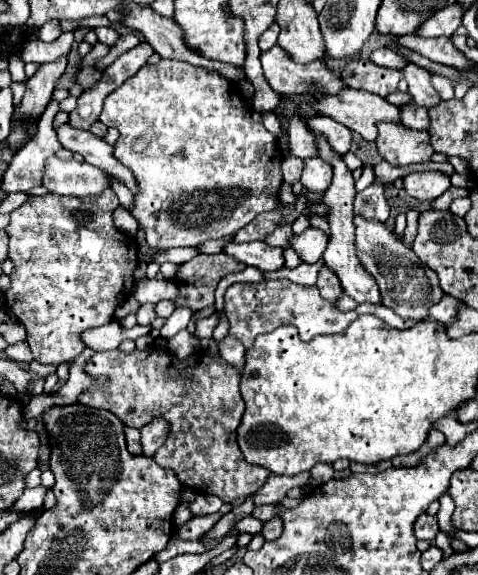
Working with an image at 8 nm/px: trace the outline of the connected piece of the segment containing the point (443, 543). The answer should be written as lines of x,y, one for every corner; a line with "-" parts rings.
439,530
435,537
435,545
443,551
443,559
453,554
448,536

